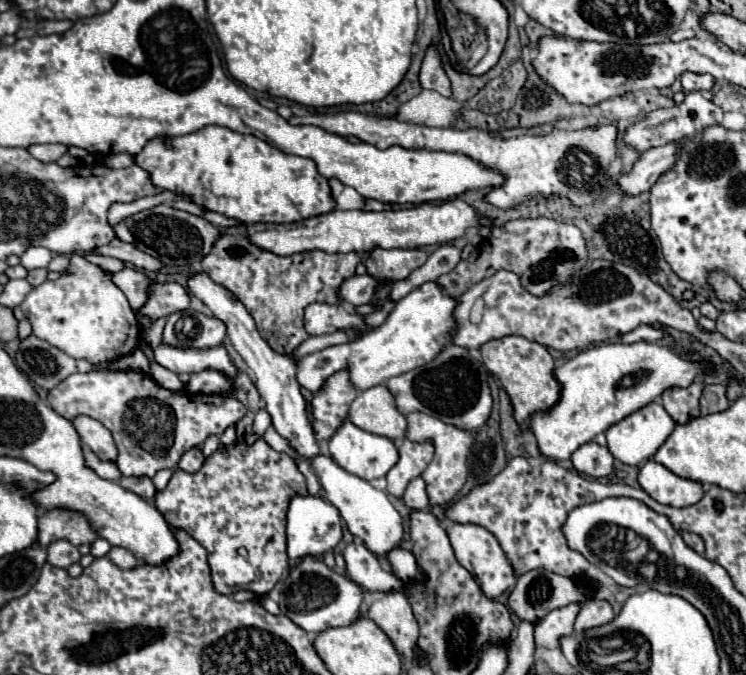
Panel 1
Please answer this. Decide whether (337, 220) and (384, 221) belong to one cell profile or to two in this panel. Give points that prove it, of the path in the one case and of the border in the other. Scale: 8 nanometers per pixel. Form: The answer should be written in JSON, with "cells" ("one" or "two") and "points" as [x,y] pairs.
{"cells":"one","points":[[349,222]]}

